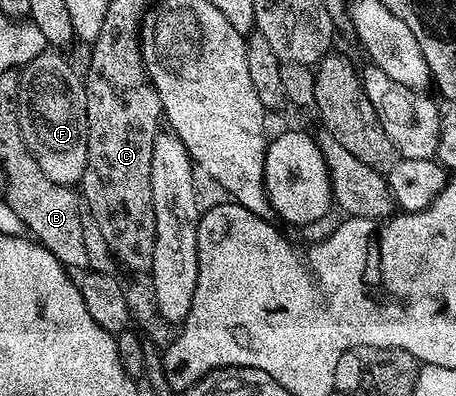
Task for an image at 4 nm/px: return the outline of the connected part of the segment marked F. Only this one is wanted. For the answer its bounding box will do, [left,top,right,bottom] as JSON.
[18,52,88,187]

